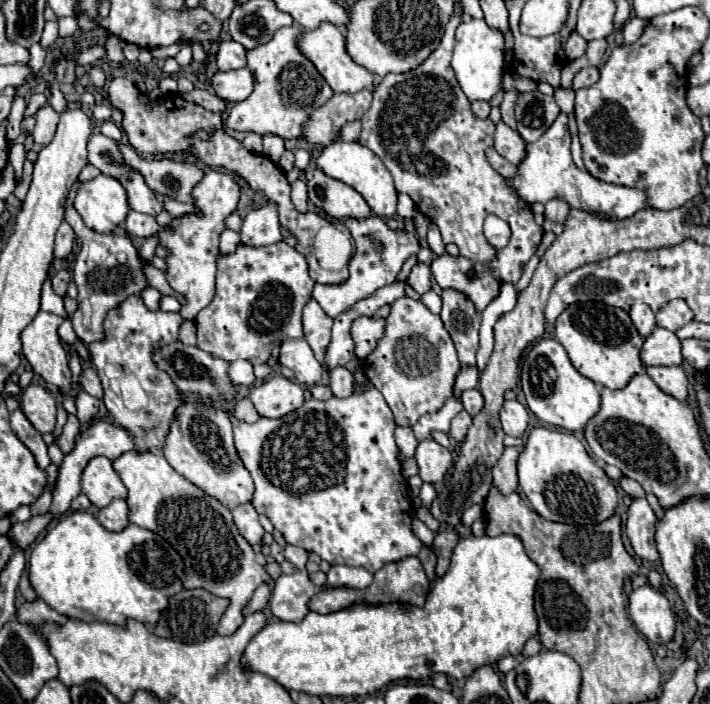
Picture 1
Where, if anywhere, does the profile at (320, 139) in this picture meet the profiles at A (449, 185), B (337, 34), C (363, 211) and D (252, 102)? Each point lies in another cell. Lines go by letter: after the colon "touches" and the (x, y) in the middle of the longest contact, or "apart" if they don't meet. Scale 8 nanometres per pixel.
A: touches (370, 106)
B: touches (353, 93)
C: apart
D: touches (310, 114)

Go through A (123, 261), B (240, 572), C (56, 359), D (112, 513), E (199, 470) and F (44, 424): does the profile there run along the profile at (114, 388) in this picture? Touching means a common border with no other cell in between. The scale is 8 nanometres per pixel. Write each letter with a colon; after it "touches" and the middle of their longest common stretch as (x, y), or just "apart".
A: touches (106, 318)
B: touches (147, 451)
C: apart
D: apart
E: touches (171, 425)
F: apart

